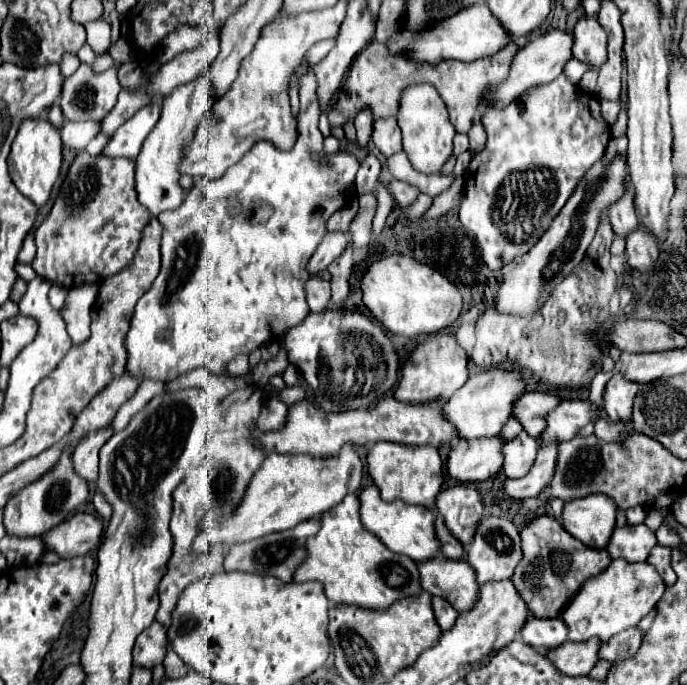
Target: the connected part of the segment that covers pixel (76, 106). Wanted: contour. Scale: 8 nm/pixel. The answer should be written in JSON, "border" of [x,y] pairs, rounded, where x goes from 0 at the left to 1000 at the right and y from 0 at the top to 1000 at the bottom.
{"border":[[[116,95],[93,121],[87,156],[99,177],[146,177],[169,153],[175,130],[169,98],[137,107],[134,95]]]}

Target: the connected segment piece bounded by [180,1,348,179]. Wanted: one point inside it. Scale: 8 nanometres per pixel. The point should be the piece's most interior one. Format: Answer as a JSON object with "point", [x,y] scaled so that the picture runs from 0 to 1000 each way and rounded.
{"point":[373,158]}

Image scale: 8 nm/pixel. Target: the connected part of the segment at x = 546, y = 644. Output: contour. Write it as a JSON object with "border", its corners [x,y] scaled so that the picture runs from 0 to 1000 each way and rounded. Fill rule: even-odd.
{"border":[[[771,901],[757,921],[757,930],[783,950],[801,950],[815,945],[827,933],[827,918],[818,901],[806,901],[806,907]]]}

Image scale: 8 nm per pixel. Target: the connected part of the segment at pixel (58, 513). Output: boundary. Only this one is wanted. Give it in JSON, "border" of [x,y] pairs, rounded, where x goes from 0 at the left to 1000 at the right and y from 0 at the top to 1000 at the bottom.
{"border":[[[102,661],[90,664],[87,676],[67,691],[61,699],[35,711],[26,723],[20,723],[6,740],[6,769],[9,781],[20,784],[55,784],[79,772],[90,764],[114,737],[119,737],[128,726],[128,705],[119,702],[105,682]]]}

